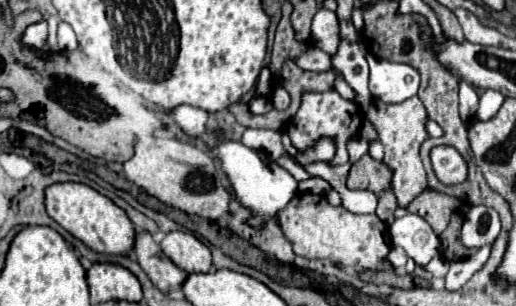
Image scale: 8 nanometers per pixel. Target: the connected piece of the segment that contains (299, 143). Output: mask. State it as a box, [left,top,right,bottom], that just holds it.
[286,90,362,164]

